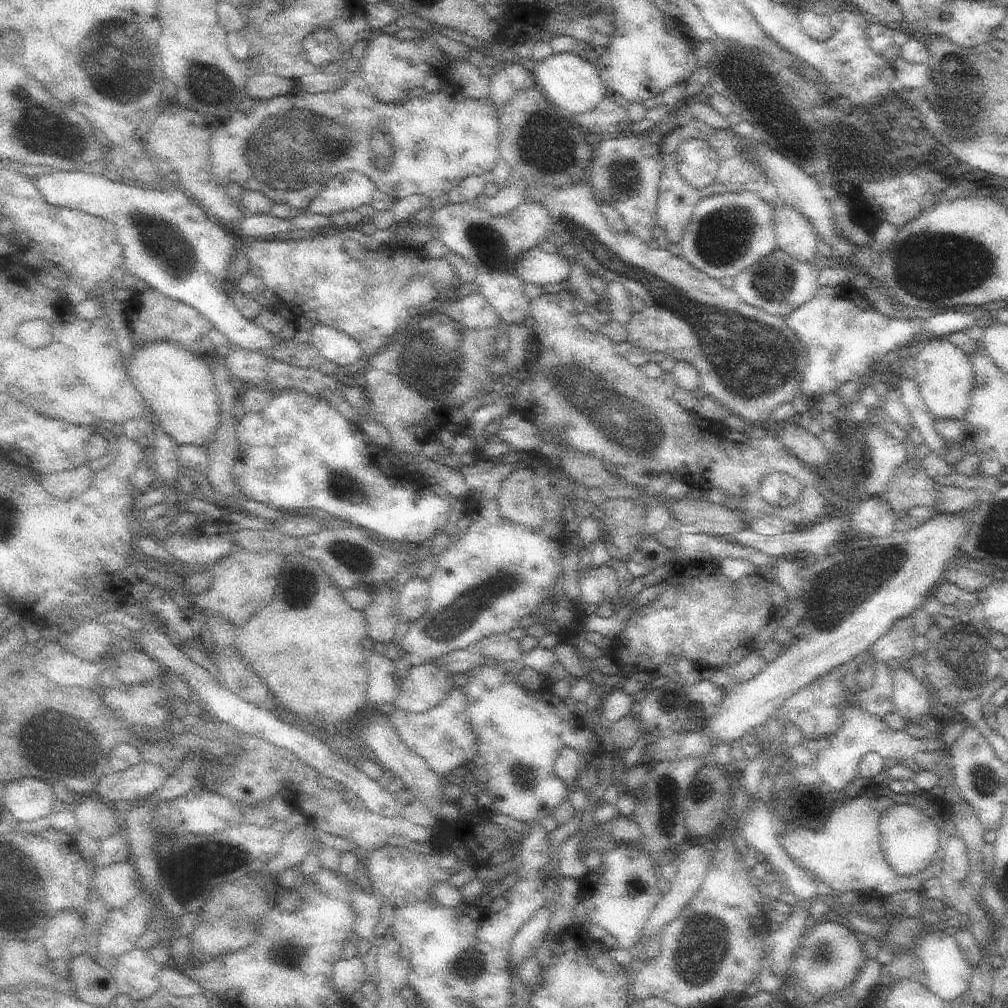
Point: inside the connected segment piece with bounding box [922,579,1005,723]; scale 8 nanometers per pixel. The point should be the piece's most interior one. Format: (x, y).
(960, 663)

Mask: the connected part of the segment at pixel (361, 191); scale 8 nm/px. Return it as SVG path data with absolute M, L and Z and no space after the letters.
M356 170L336 174L310 203L314 214L332 216L370 204L376 192L368 176Z

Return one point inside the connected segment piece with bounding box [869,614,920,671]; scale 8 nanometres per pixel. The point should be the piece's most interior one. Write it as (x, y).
(896, 649)

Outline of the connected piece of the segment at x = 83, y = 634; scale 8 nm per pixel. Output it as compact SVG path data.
M92 622L78 626L70 640L66 642L66 648L86 662L98 662L108 644L110 644L108 628L104 624Z

